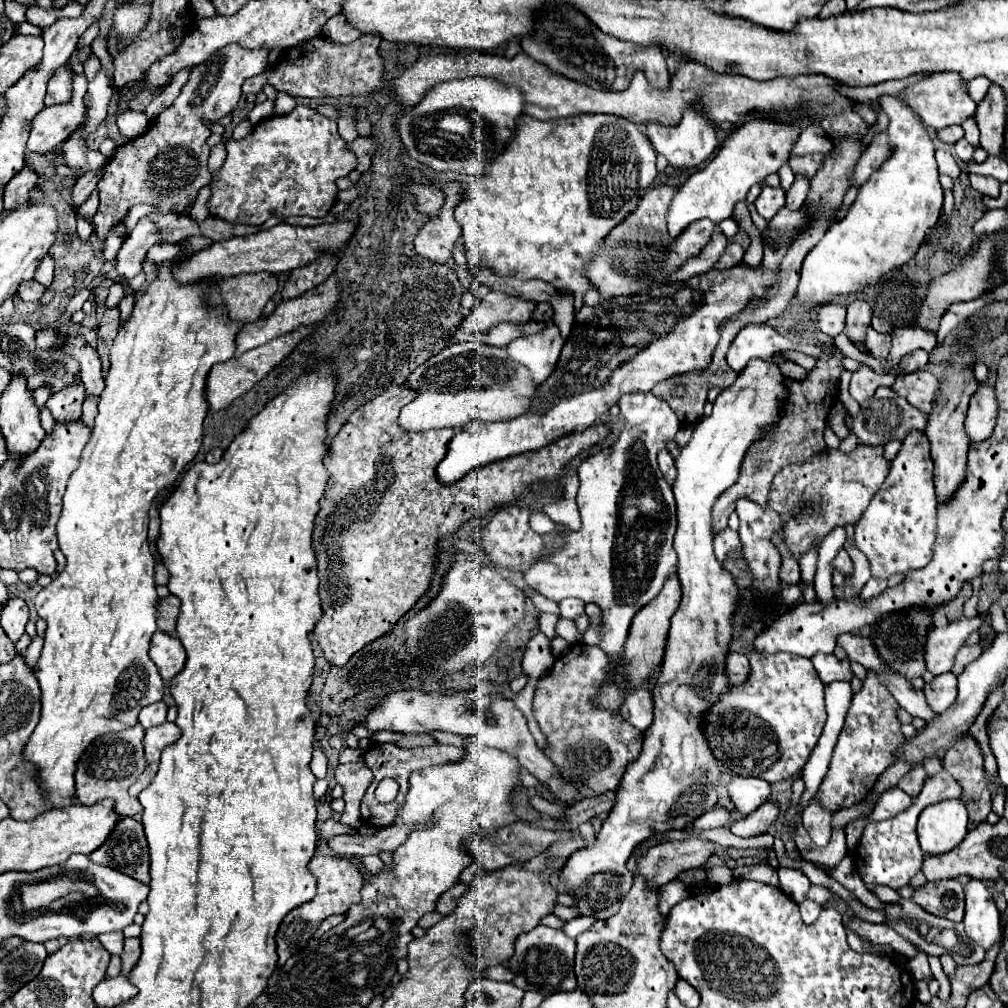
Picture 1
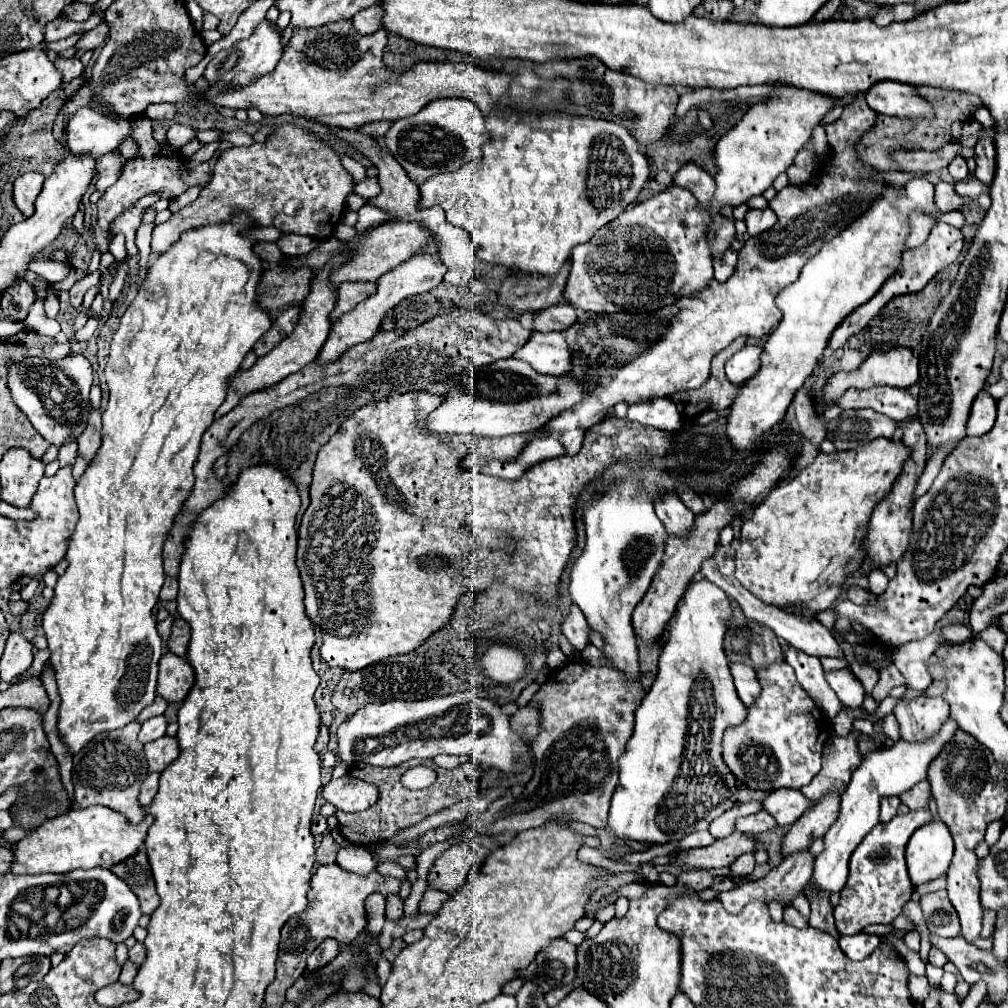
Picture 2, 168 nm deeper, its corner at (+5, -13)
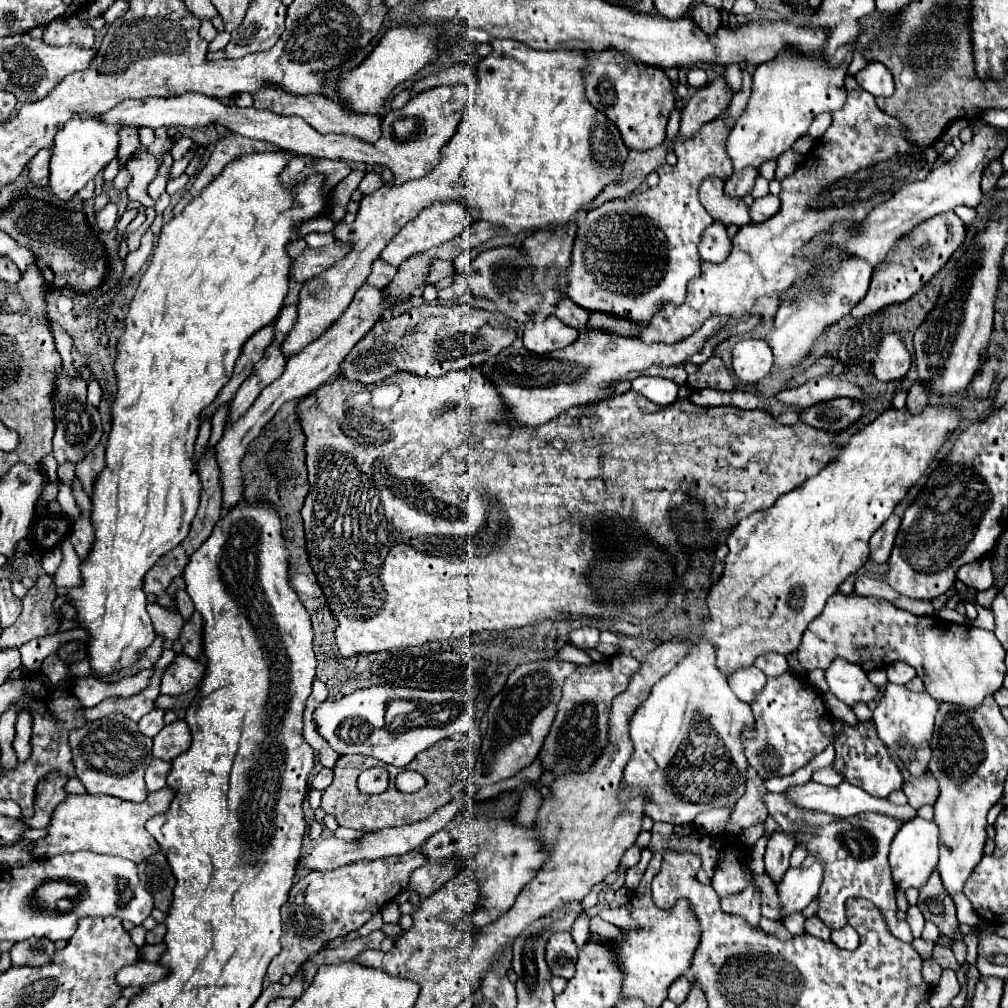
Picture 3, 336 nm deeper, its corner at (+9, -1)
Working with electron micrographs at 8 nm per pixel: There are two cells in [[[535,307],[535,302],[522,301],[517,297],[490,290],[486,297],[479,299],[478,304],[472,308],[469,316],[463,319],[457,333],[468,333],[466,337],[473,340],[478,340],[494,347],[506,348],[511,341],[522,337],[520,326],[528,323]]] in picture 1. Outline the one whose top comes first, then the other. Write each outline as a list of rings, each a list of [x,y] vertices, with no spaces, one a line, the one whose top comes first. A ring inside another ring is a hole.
[[[490,290],[486,297],[479,299],[468,317],[463,319],[457,330],[458,334],[468,333],[468,338],[476,334],[487,333],[499,323],[524,325],[531,319],[535,302],[522,301],[517,297]]]
[[[499,323],[497,327],[490,328],[487,333],[473,335],[471,339],[481,341],[484,344],[494,347],[506,348],[511,341],[522,337],[522,331],[520,330],[519,325]]]

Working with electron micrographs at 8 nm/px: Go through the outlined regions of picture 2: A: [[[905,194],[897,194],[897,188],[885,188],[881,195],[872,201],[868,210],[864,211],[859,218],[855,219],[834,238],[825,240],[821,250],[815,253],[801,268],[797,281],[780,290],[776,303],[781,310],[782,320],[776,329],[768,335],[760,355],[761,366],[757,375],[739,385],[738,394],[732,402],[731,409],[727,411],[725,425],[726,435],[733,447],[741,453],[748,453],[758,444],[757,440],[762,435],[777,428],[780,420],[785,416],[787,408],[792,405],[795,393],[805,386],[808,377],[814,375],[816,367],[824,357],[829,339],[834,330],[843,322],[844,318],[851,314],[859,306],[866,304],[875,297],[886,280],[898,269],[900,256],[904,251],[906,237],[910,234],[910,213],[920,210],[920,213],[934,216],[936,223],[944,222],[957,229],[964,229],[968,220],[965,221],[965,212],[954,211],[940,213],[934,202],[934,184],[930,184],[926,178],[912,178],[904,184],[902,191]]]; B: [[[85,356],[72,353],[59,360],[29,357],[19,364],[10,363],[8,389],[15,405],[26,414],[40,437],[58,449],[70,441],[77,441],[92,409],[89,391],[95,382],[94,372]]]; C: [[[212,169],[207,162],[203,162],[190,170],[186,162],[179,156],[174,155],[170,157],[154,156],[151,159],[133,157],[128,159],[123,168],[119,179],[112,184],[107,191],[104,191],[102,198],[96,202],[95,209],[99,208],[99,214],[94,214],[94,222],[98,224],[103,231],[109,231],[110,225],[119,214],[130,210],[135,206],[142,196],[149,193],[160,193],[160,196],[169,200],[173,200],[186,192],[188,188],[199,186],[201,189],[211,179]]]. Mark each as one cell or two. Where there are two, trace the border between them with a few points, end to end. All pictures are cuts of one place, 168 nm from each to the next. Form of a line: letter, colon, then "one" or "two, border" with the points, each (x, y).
A: one
B: one
C: one

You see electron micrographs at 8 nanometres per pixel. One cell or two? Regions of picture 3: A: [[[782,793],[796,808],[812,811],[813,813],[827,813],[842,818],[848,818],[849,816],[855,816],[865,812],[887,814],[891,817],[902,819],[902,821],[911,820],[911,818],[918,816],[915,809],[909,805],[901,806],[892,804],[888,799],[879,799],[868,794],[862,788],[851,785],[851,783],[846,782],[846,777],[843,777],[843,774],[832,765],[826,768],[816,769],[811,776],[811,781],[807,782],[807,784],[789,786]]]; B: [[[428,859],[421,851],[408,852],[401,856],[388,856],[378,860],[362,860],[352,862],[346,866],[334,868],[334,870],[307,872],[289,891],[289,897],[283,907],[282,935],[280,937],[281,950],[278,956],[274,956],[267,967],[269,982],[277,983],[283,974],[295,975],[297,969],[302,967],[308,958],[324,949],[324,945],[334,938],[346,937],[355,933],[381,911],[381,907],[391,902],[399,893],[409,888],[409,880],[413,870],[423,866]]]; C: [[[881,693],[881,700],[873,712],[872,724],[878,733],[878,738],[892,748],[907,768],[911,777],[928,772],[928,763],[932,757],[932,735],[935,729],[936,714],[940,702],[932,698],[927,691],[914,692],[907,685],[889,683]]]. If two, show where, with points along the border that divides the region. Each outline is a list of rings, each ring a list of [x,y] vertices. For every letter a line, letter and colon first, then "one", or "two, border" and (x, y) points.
A: two, border (811, 781), (814, 780), (831, 786), (845, 781)
B: one
C: one

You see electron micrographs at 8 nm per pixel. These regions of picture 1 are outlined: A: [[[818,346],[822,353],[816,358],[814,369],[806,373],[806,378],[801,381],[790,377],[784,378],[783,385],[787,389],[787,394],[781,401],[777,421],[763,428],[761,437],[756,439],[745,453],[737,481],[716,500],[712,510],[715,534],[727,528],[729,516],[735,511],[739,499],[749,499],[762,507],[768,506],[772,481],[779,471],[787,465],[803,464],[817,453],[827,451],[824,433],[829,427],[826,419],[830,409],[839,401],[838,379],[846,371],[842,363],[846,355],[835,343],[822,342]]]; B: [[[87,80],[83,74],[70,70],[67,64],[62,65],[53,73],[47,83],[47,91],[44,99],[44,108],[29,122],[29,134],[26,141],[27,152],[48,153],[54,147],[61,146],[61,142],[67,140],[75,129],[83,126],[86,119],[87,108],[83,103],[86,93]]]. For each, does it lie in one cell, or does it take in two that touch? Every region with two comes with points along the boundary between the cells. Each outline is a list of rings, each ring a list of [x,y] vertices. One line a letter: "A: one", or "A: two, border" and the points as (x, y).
A: one
B: two, border (71, 70), (71, 97), (67, 102), (45, 106)

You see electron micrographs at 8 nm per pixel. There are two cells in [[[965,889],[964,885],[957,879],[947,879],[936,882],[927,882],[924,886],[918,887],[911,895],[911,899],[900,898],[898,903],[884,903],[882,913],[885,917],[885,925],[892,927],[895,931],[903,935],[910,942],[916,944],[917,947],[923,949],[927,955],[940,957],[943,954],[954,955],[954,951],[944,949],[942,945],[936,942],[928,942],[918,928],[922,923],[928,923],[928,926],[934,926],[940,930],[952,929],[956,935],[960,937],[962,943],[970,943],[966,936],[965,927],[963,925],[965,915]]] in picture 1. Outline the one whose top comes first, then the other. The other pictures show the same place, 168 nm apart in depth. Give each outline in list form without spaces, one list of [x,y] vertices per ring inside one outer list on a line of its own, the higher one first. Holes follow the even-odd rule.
[[[957,879],[927,882],[918,887],[911,900],[936,917],[952,922],[963,922],[965,915],[965,889]]]
[[[900,898],[898,903],[884,903],[882,913],[885,917],[885,925],[892,927],[900,935],[923,949],[928,956],[932,955],[939,958],[943,954],[954,955],[954,951],[944,949],[942,945],[936,942],[926,941],[924,936],[918,932],[919,925],[922,923],[928,923],[928,926],[934,926],[940,930],[952,929],[960,937],[962,943],[970,943],[963,922],[952,922],[946,918],[936,917],[936,915],[922,909],[911,899]]]

